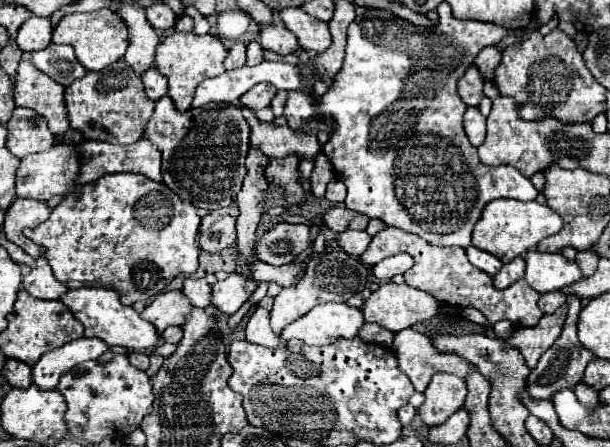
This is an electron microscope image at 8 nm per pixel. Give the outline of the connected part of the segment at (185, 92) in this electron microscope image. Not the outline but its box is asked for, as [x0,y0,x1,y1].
[155,30,227,112]

